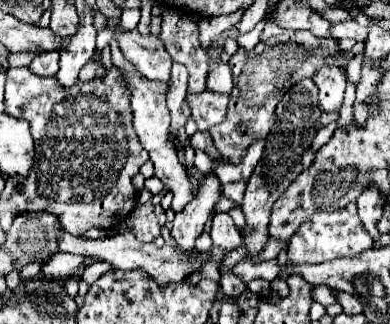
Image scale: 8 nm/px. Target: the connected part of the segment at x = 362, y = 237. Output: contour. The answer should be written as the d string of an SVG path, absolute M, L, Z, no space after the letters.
M347 209L333 213L323 211L323 213L313 213L311 219L299 227L295 237L291 237L289 263L291 265L319 264L337 257L353 257L353 253L363 253L371 247L373 247L373 239L357 215L349 215Z

